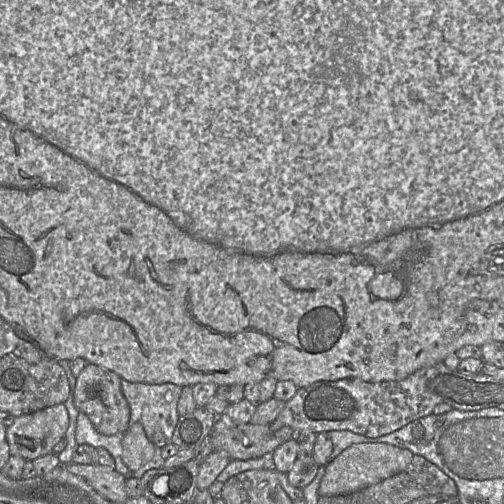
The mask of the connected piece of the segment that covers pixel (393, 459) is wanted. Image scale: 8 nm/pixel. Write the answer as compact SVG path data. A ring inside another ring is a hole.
M386 443L353 444L325 466L318 489L319 497L350 494L375 485L405 470L413 456L407 449Z

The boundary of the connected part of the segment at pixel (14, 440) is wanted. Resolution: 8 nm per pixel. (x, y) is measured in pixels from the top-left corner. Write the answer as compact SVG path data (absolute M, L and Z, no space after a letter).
M64 404L15 417L14 422L6 429L6 440L10 454L20 456L26 461L51 454L54 446L65 437L67 428L68 412Z

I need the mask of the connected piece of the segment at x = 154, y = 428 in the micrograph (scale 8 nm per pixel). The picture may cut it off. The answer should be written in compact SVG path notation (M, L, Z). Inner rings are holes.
M122 379L121 390L130 406L130 424L141 423L150 441L154 442L155 432L162 432L166 439L171 442L174 428L179 419L177 403L182 387L173 383L146 384ZM168 391L172 393L172 400L167 402L164 395Z

